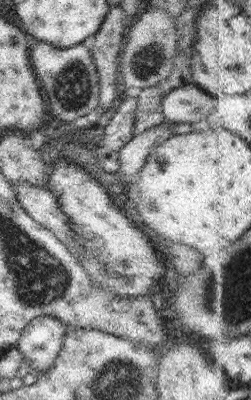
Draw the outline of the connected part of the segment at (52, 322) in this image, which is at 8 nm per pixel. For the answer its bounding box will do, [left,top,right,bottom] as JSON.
[16,316,66,375]

